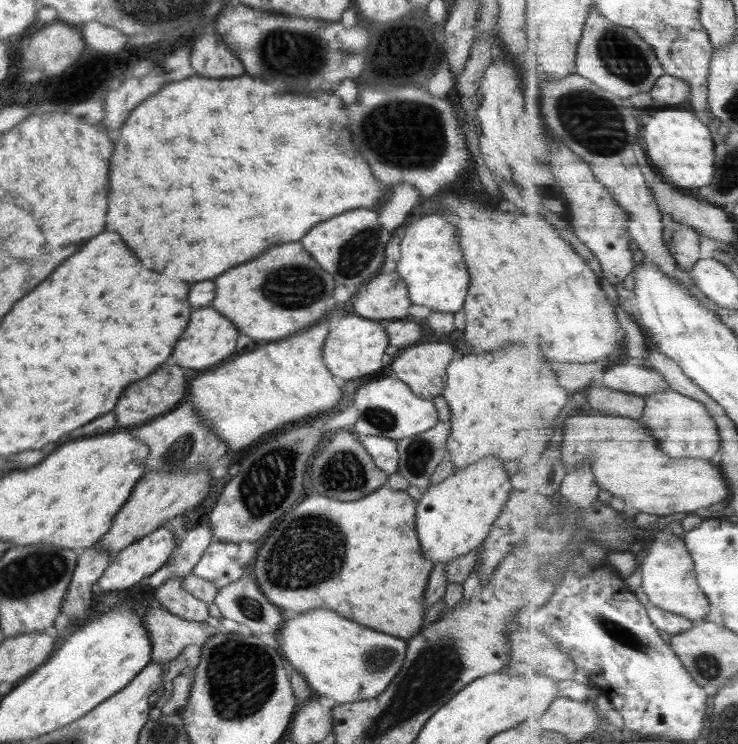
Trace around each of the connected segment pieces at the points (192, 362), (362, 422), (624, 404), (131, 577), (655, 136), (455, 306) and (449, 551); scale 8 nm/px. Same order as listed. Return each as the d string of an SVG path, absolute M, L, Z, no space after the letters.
M202 308L192 312L182 338L176 342L176 348L166 362L192 370L212 369L218 367L218 364L222 364L224 360L232 358L232 352L236 350L236 340L238 340L238 330L232 326L230 320L226 320L214 308Z
M395 376L372 380L360 386L353 404L358 409L359 418L351 430L355 430L361 436L384 436L399 441L426 432L434 428L439 421L434 403L416 396L405 382Z
M592 386L588 392L590 406L594 410L600 410L604 414L616 414L642 419L647 407L647 399L644 395L624 392L607 386Z
M169 525L148 533L113 556L112 562L110 562L106 570L104 570L103 575L98 579L97 592L103 593L108 590L108 592L117 591L124 593L126 588L138 584L142 578L154 574L161 566L169 563L175 550L175 536Z
M670 108L658 112L652 122L646 126L645 152L650 154L652 164L669 183L679 188L710 187L718 170L716 164L716 144L710 132L710 126L702 122L694 112Z
M422 216L414 220L400 242L397 273L407 284L410 300L438 312L457 313L463 310L464 298L470 286L470 275L458 242L458 230L438 216Z
M486 456L455 471L452 476L442 482L429 486L415 507L415 526L424 556L428 560L432 560L434 564L448 564L450 561L481 547L496 518L500 516L500 512L506 506L510 494L514 491L511 482L511 474L514 470L514 466L511 466L506 460L501 460L497 456Z

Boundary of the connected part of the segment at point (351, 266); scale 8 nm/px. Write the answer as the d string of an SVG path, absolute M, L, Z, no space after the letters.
M360 208L320 222L302 238L302 246L326 272L334 276L338 285L344 284L354 294L360 286L370 281L383 265L390 236L391 233L380 224L379 215L375 211Z

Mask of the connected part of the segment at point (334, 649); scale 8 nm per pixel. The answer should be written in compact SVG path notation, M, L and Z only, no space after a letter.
M310 610L300 613L298 618L285 619L284 626L280 628L280 647L282 656L305 677L308 686L317 697L326 696L340 704L376 698L384 692L384 688L392 682L404 662L406 642L388 636L370 628L364 628L356 622L350 622L338 616L332 610Z

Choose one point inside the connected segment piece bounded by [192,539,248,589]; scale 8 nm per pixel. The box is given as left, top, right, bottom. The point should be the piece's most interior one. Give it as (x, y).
(219, 564)

